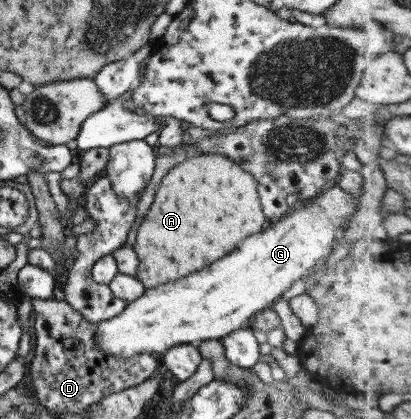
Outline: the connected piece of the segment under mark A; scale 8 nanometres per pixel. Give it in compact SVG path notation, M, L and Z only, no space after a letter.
M195 155L185 158L182 162L173 165L162 178L158 185L158 189L154 193L152 203L150 204L145 216L140 220L138 228L136 229L134 251L138 260L136 275L134 278L140 283L141 288L144 290L153 289L158 285L163 285L167 282L172 282L174 279L181 279L186 277L202 267L206 267L208 263L212 263L227 253L230 253L245 237L254 235L264 228L268 222L265 215L262 213L261 205L259 202L259 195L257 194L257 181L250 173L244 171L235 161L221 155Z

